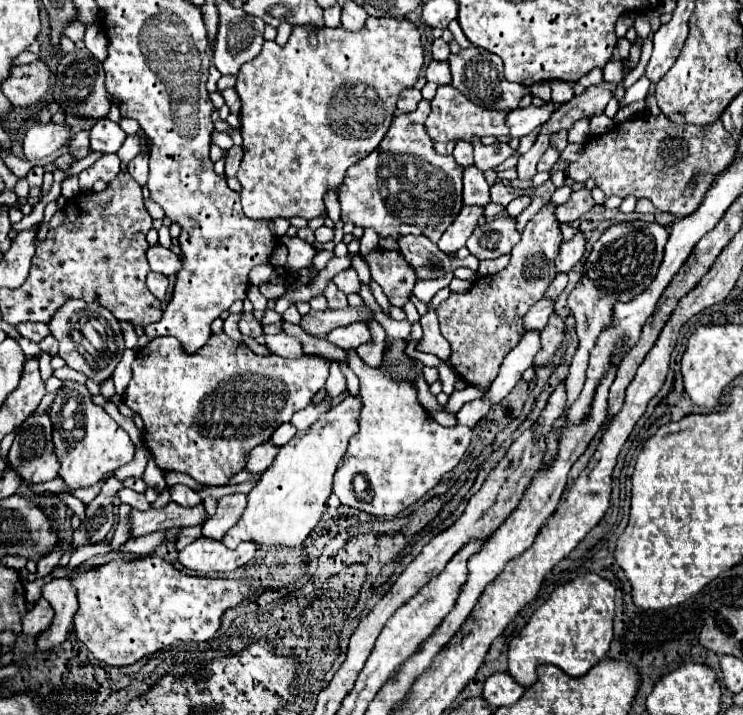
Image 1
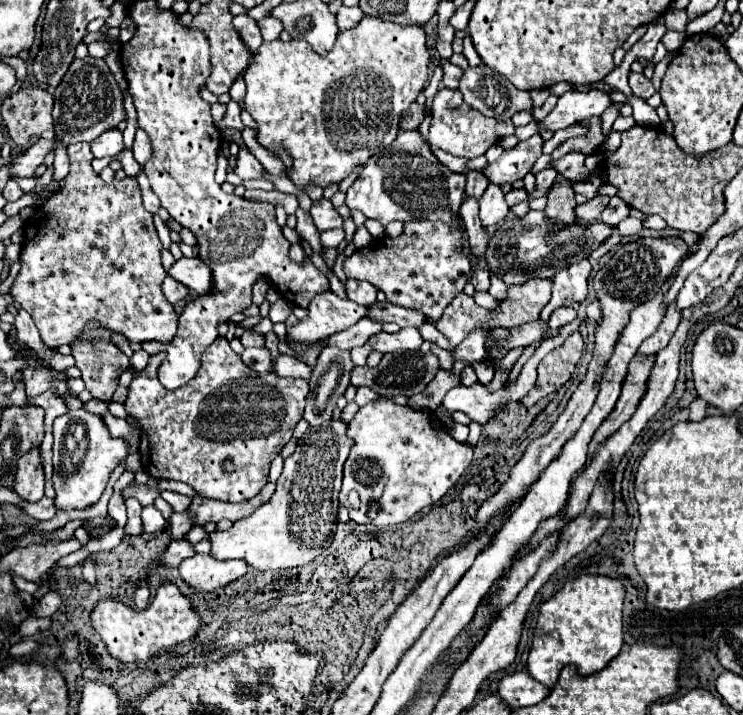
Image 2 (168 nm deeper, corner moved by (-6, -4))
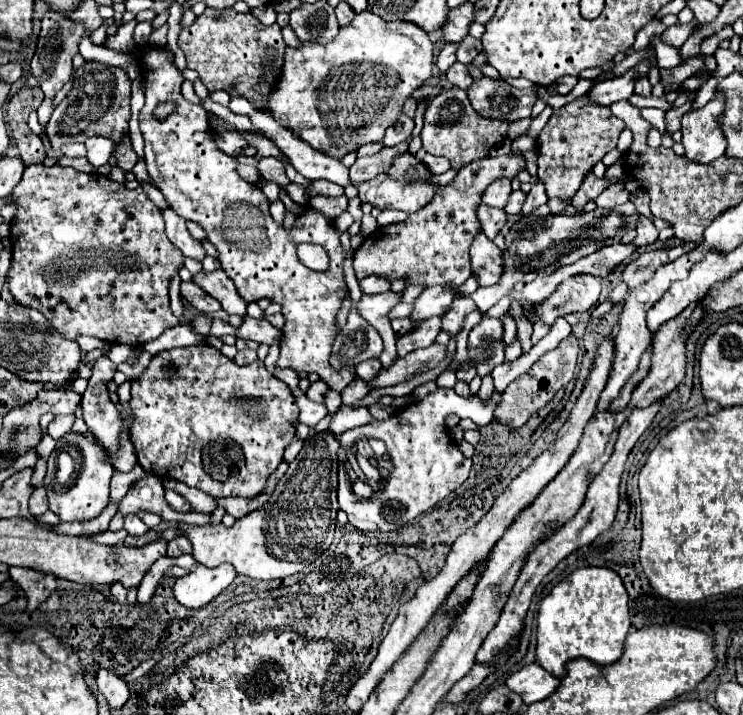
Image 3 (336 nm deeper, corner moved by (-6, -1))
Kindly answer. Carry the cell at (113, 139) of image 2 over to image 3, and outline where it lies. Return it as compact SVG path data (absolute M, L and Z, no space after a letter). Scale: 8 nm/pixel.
M90 137L86 141L86 149L88 149L88 161L94 167L100 167L104 163L108 163L112 151L114 151L114 141L108 137Z

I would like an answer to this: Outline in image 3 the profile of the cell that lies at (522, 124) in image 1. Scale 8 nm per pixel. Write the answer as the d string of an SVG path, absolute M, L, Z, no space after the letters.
M638 63L634 69L630 69L628 73L624 73L622 77L610 79L610 81L602 81L596 83L584 97L596 105L612 105L614 101L620 99L628 99L634 93L634 79L638 75L646 75L650 69L650 63Z

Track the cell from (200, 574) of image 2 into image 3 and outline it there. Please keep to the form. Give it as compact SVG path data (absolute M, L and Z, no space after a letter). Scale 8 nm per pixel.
M198 565L194 571L190 571L184 577L178 577L174 583L174 597L190 609L200 609L208 605L216 595L220 595L236 577L234 567L218 565L214 569L208 569L204 565Z

